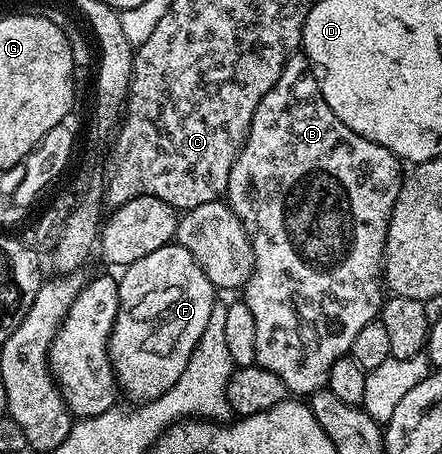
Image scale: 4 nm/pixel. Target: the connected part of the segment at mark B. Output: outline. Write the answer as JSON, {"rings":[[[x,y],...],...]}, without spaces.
{"rings":[[[305,58],[289,59],[280,73],[278,83],[268,89],[268,93],[260,101],[256,113],[250,122],[250,132],[246,135],[246,142],[242,144],[242,152],[236,157],[232,165],[232,173],[228,177],[228,189],[225,198],[230,207],[240,217],[248,236],[249,254],[254,254],[252,270],[244,284],[244,302],[248,309],[252,309],[252,321],[256,321],[256,357],[257,366],[276,373],[286,386],[287,392],[298,397],[309,397],[315,391],[323,390],[328,381],[328,373],[336,361],[349,352],[352,341],[356,341],[356,333],[364,329],[364,325],[375,322],[379,318],[384,302],[384,251],[386,245],[386,230],[390,224],[390,214],[396,205],[396,197],[402,192],[404,178],[403,160],[394,156],[391,151],[384,149],[384,145],[376,145],[376,141],[368,141],[368,137],[360,137],[328,105],[318,87],[318,80],[306,72],[308,63]]]}

